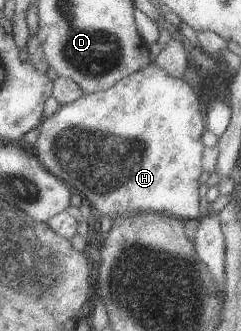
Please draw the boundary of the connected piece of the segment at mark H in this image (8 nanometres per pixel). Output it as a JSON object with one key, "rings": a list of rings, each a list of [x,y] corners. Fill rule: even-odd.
{"rings":[[[151,57],[150,62],[144,68],[140,68],[140,70],[136,70],[133,74],[124,76],[124,78],[118,80],[111,88],[96,93],[83,93],[80,98],[76,98],[70,104],[59,105],[53,114],[44,117],[41,124],[37,127],[38,138],[33,145],[33,153],[38,162],[42,164],[44,170],[48,170],[50,174],[68,185],[73,192],[77,192],[97,216],[103,215],[114,218],[126,216],[127,214],[151,211],[173,215],[178,219],[183,219],[184,222],[191,218],[199,219],[203,214],[203,208],[198,201],[200,200],[200,197],[198,197],[198,186],[200,185],[198,177],[202,171],[200,156],[202,156],[203,147],[200,143],[200,134],[206,129],[203,117],[204,111],[204,105],[195,96],[192,87],[182,78],[175,79],[168,76],[158,64],[154,63],[153,57]]]}

